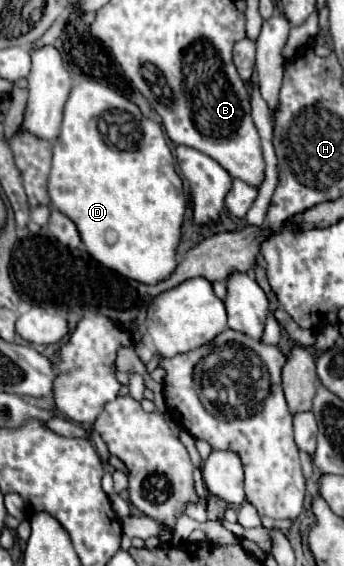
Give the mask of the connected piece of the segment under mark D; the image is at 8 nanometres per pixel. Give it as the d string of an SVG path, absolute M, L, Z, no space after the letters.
M97 81L75 85L63 109L61 133L53 141L53 167L47 181L51 203L73 219L89 255L101 265L147 285L173 273L187 203L163 129L153 119L143 117L135 103Z

